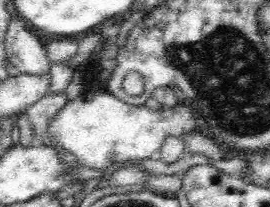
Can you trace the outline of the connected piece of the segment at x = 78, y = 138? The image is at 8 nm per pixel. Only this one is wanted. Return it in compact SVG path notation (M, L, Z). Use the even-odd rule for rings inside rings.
M98 87L94 91L85 88L55 113L47 130L39 135L36 142L55 144L63 152L73 154L79 165L102 171L115 162L156 157L167 136L182 138L183 133L199 133L195 112L191 112L189 108L176 105L164 107L163 112L153 112L146 105L131 106L121 102L105 87Z

